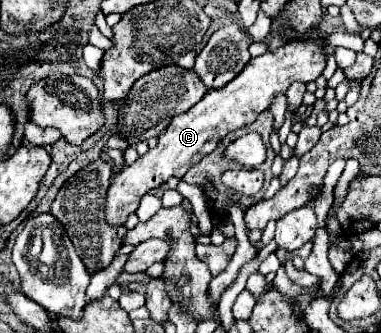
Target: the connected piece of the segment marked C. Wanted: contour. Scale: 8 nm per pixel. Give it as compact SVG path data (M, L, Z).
M319 37L307 41L289 41L275 53L265 53L251 59L245 69L225 87L209 89L201 103L197 103L197 107L191 107L187 113L173 117L169 127L159 135L159 143L155 149L149 149L135 163L125 165L119 173L115 173L113 183L107 191L105 207L109 223L123 225L127 221L127 215L137 209L141 195L145 195L153 187L159 187L171 175L181 179L187 169L191 169L199 159L211 153L227 133L251 125L255 117L269 107L275 93L287 91L287 87L295 81L315 81L325 69L325 61L327 55Z

